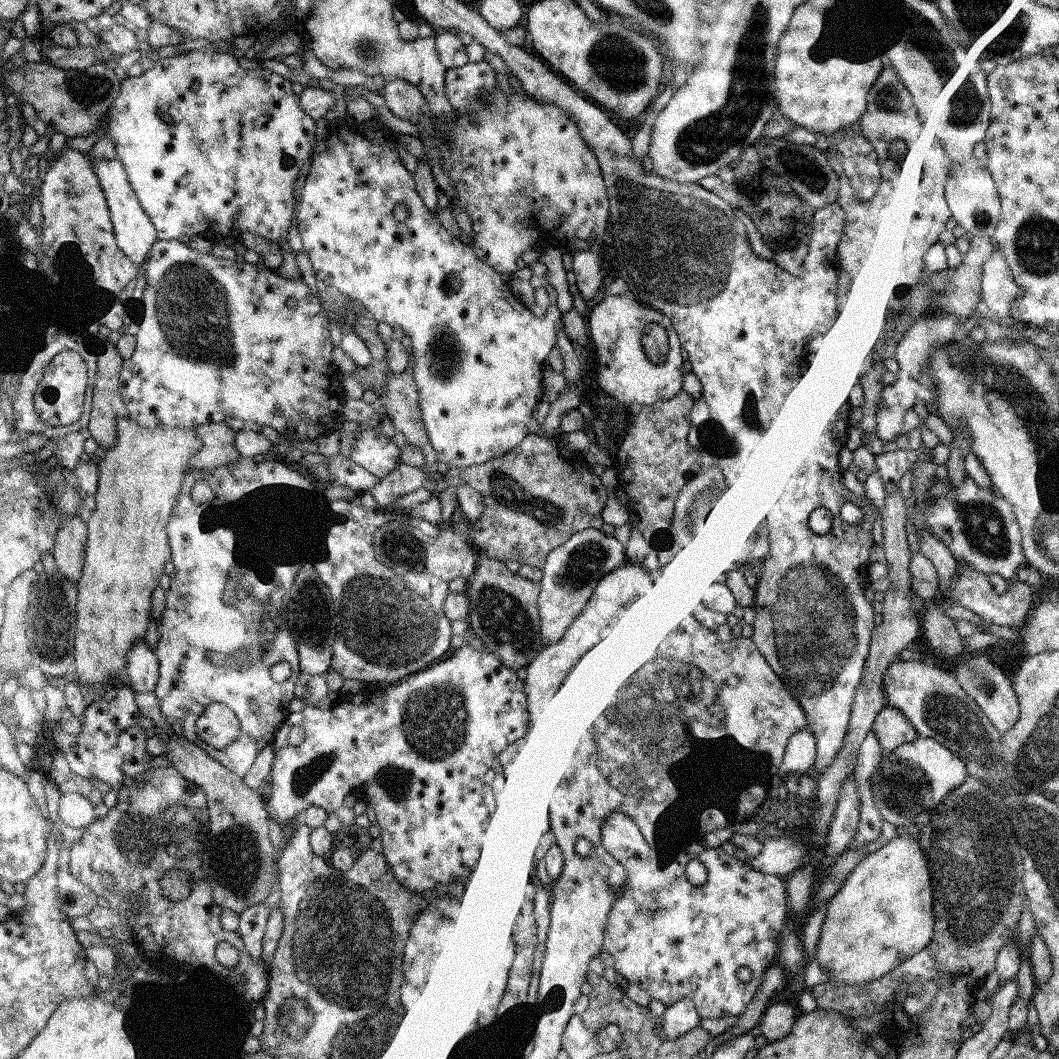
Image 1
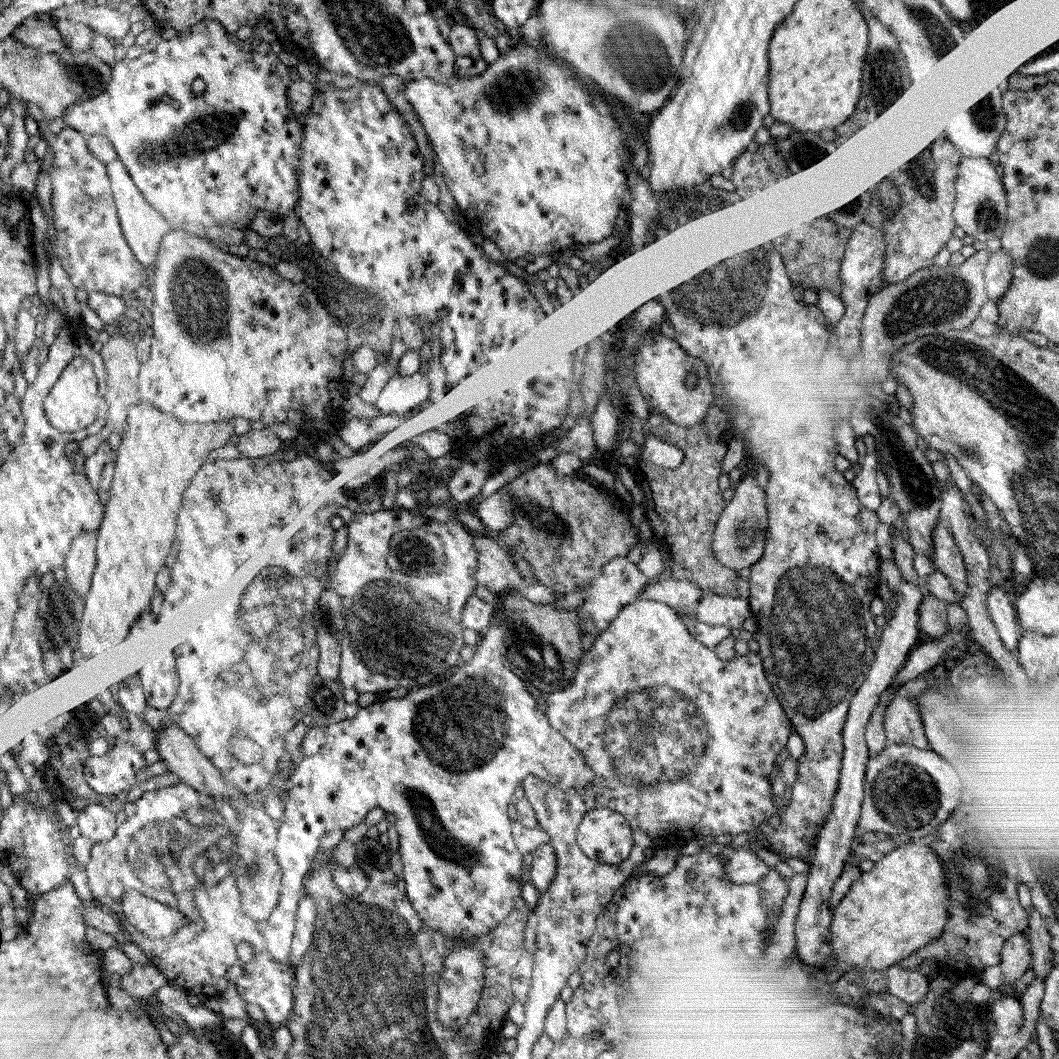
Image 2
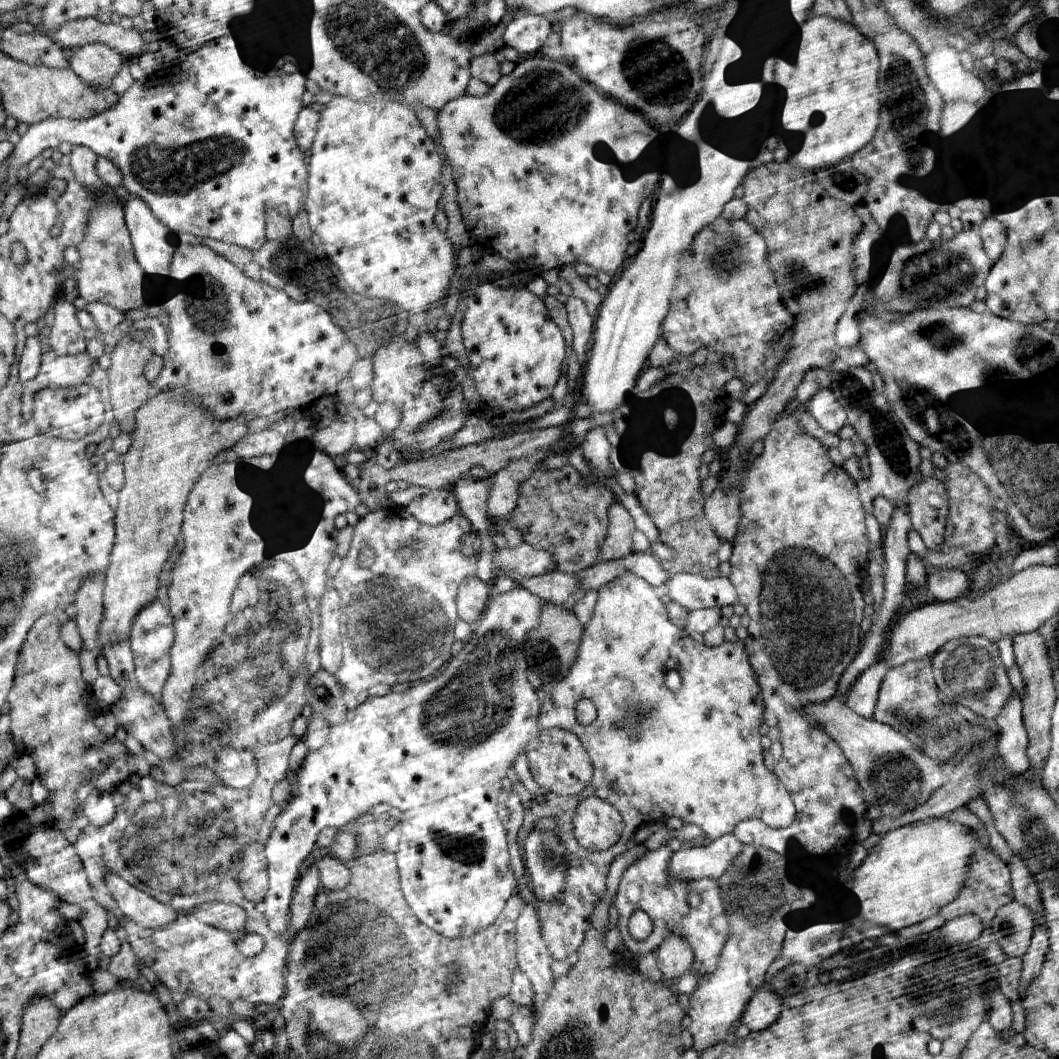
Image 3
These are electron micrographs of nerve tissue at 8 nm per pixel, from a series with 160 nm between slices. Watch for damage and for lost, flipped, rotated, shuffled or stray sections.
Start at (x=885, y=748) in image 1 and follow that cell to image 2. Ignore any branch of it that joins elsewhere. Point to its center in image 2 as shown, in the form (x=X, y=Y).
(x=902, y=724)

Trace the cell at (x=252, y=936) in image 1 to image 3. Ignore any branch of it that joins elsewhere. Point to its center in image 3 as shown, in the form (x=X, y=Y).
(x=438, y=754)

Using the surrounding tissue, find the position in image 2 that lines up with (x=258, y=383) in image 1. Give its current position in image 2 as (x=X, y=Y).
(x=272, y=388)

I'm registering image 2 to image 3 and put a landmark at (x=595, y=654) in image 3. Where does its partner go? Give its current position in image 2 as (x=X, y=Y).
(x=607, y=672)

